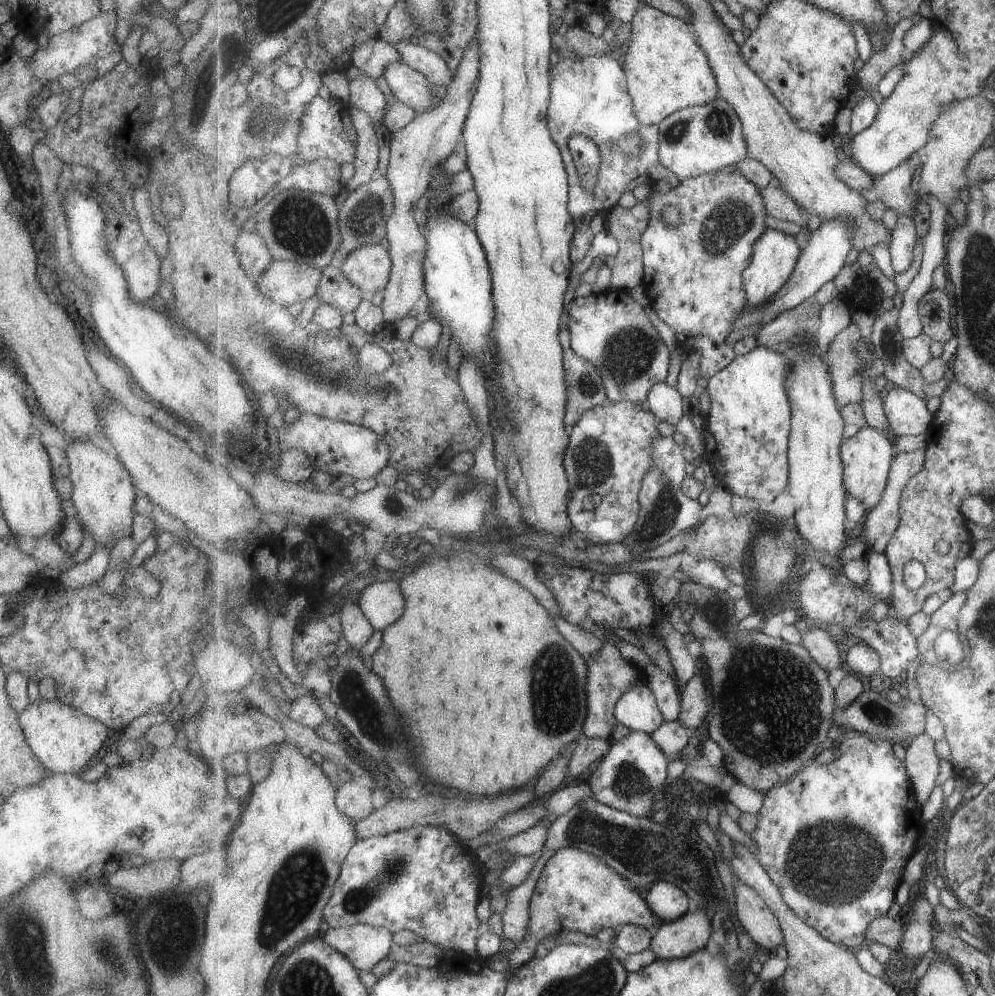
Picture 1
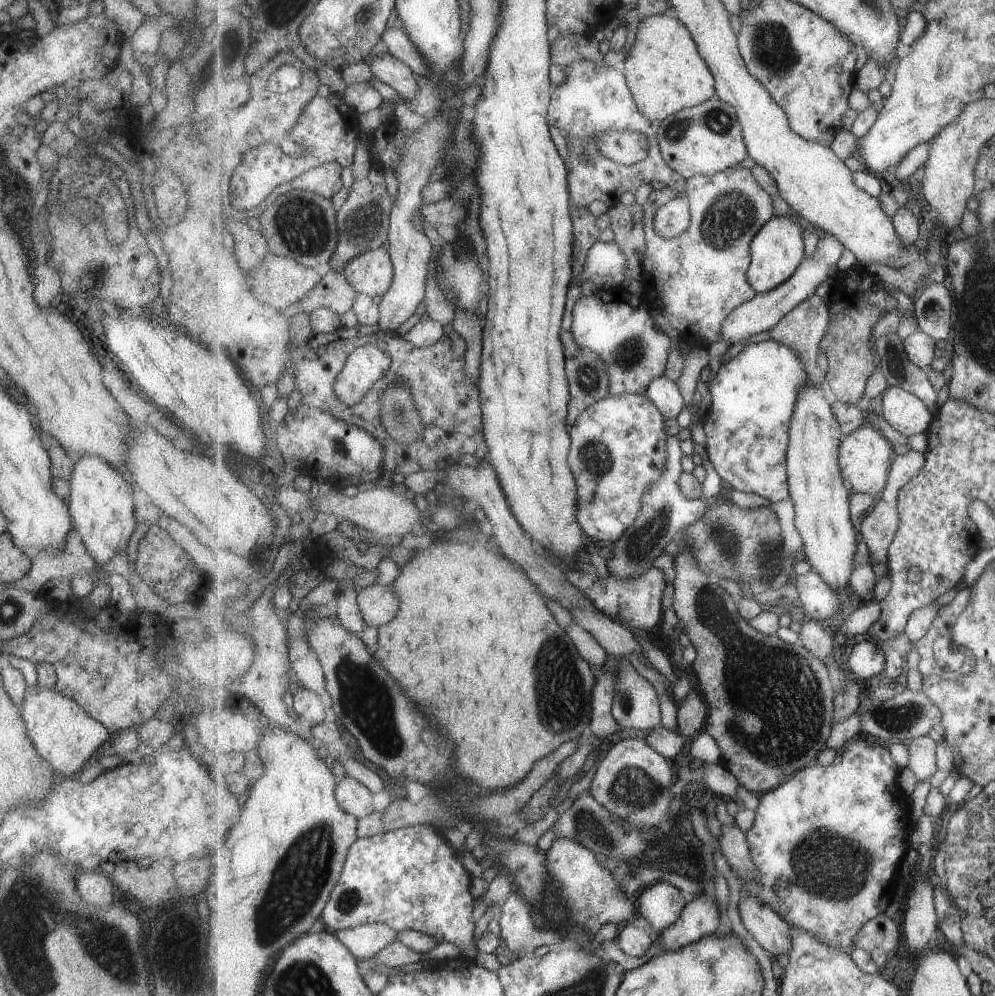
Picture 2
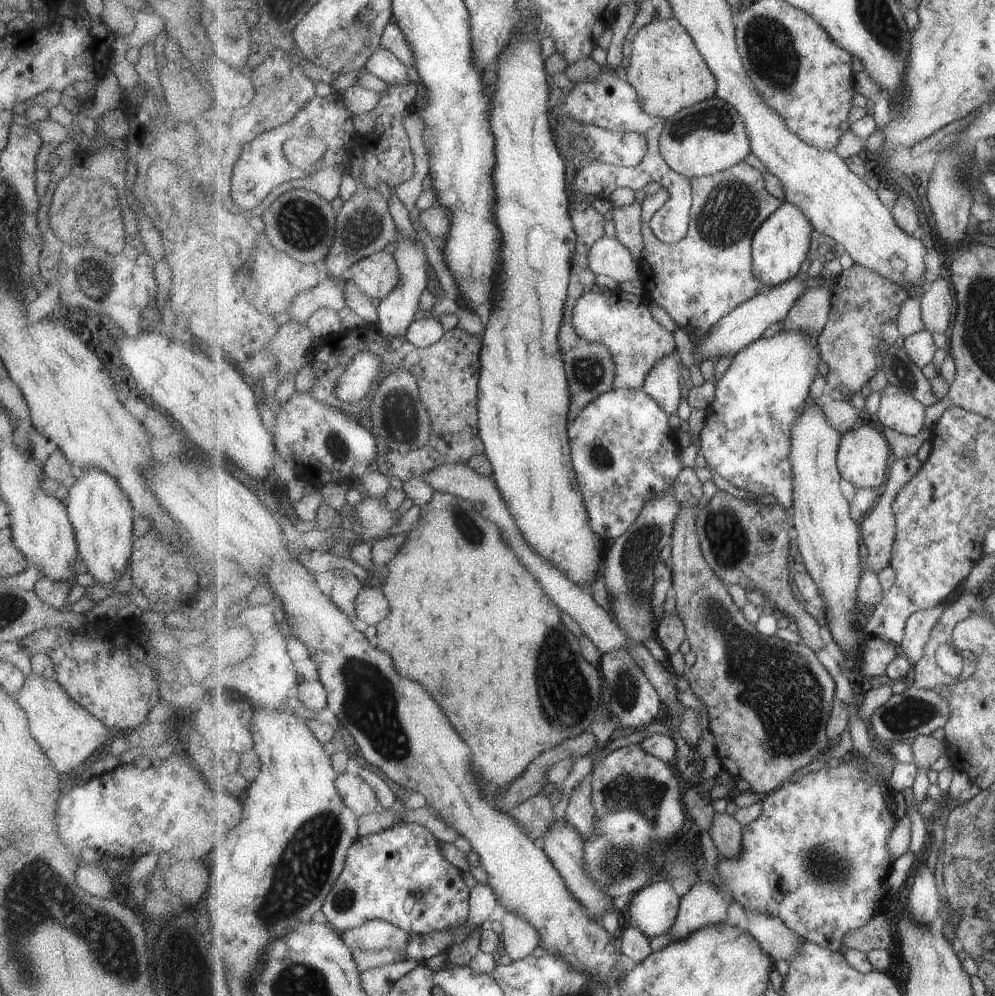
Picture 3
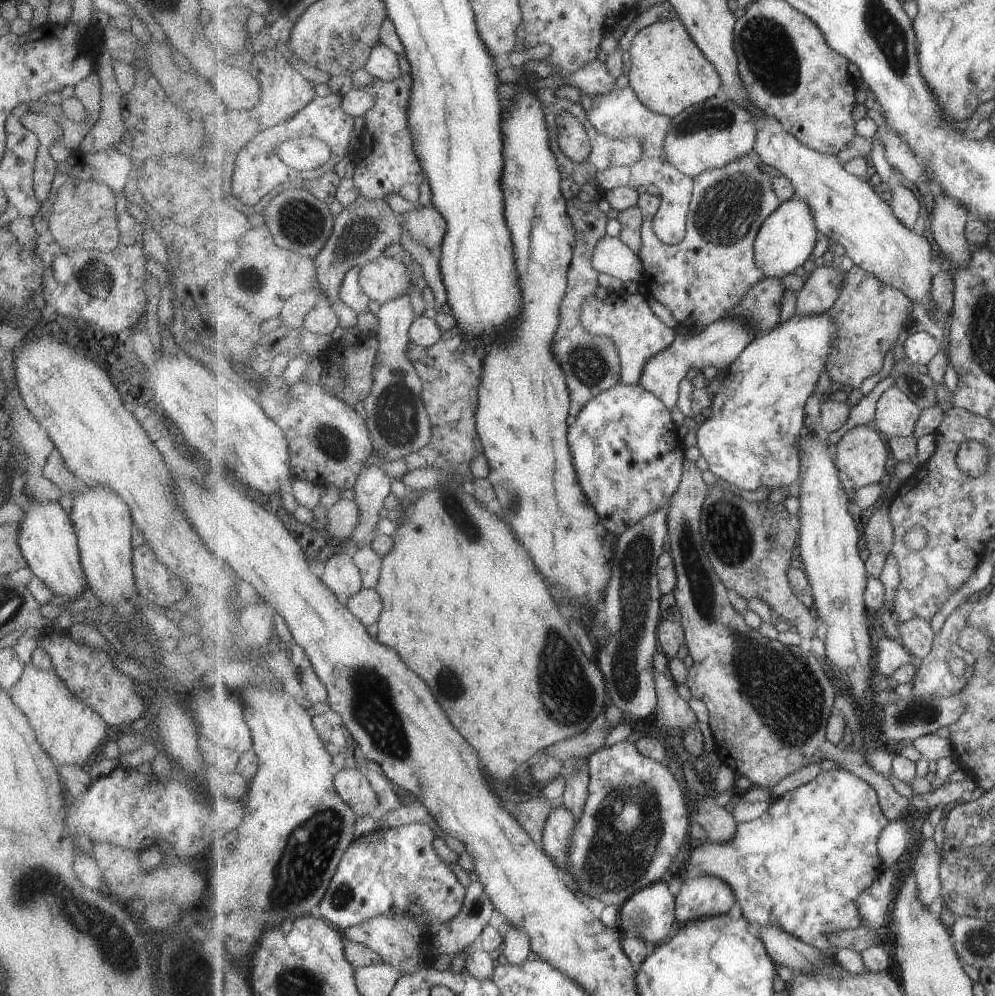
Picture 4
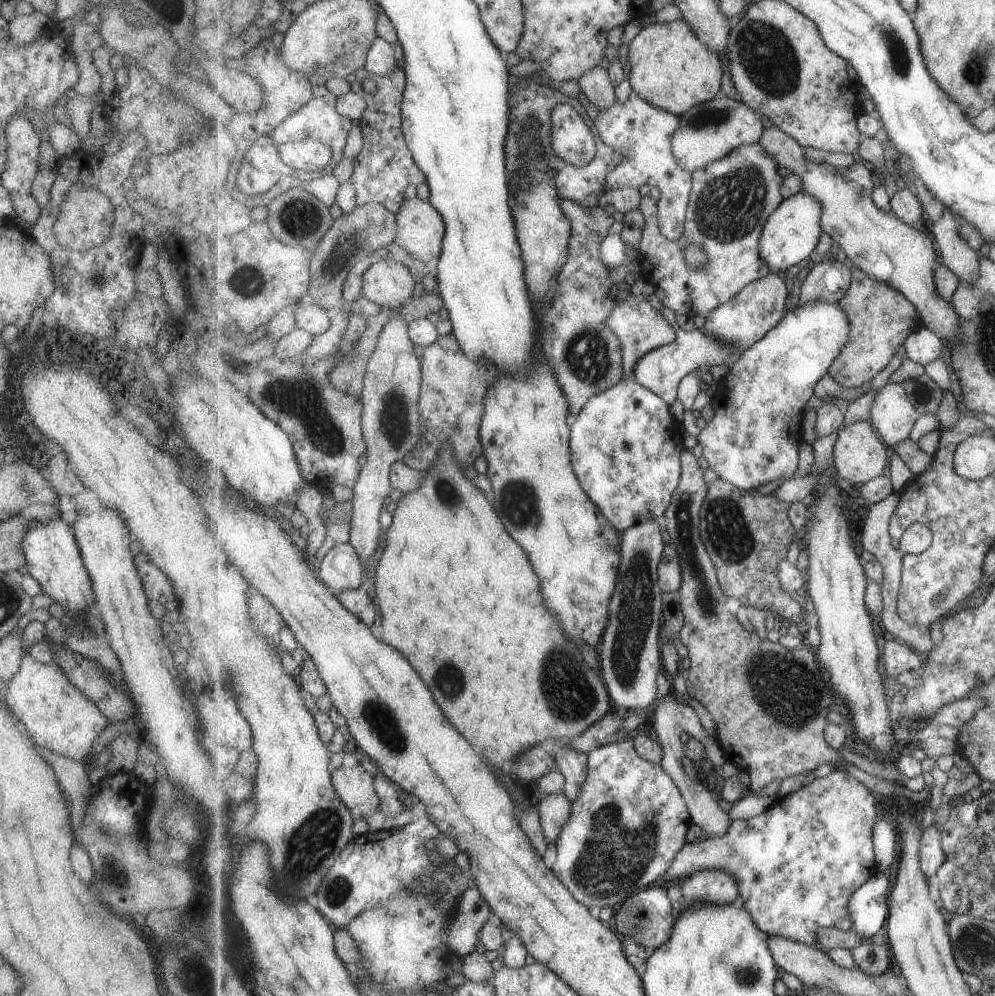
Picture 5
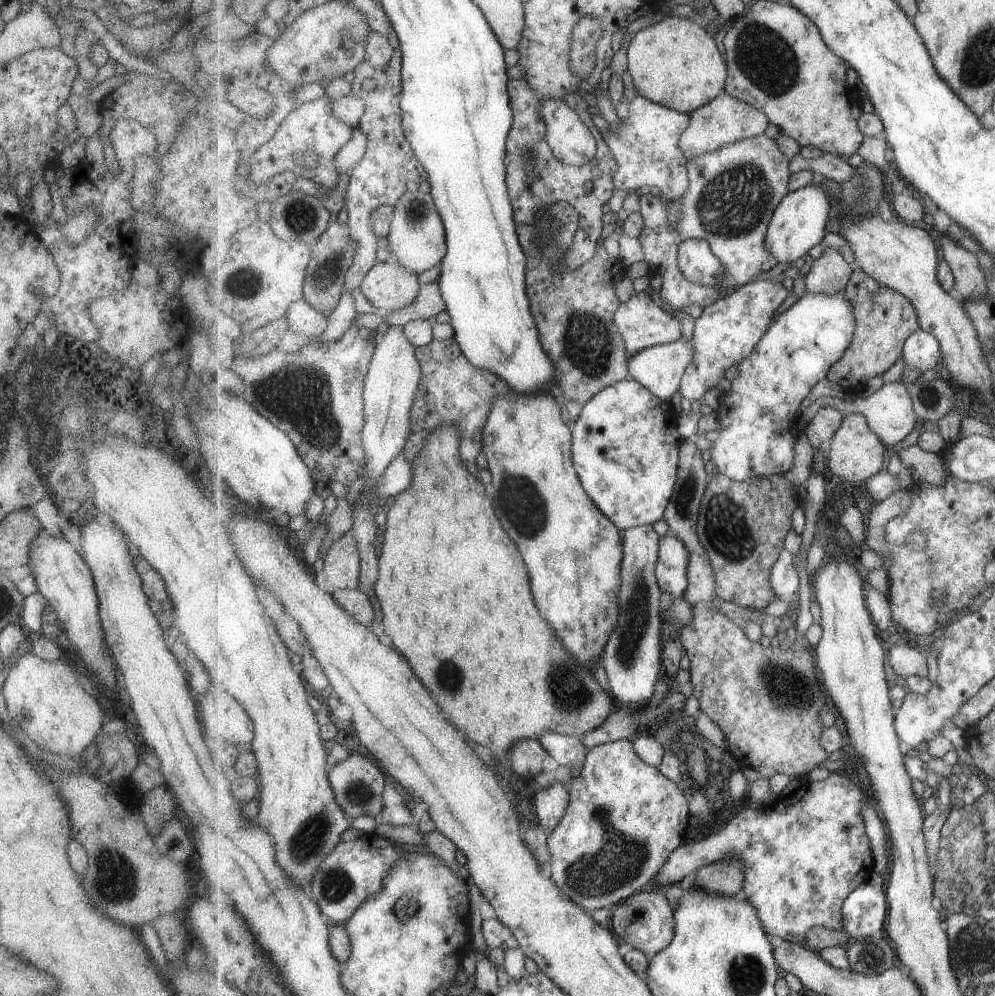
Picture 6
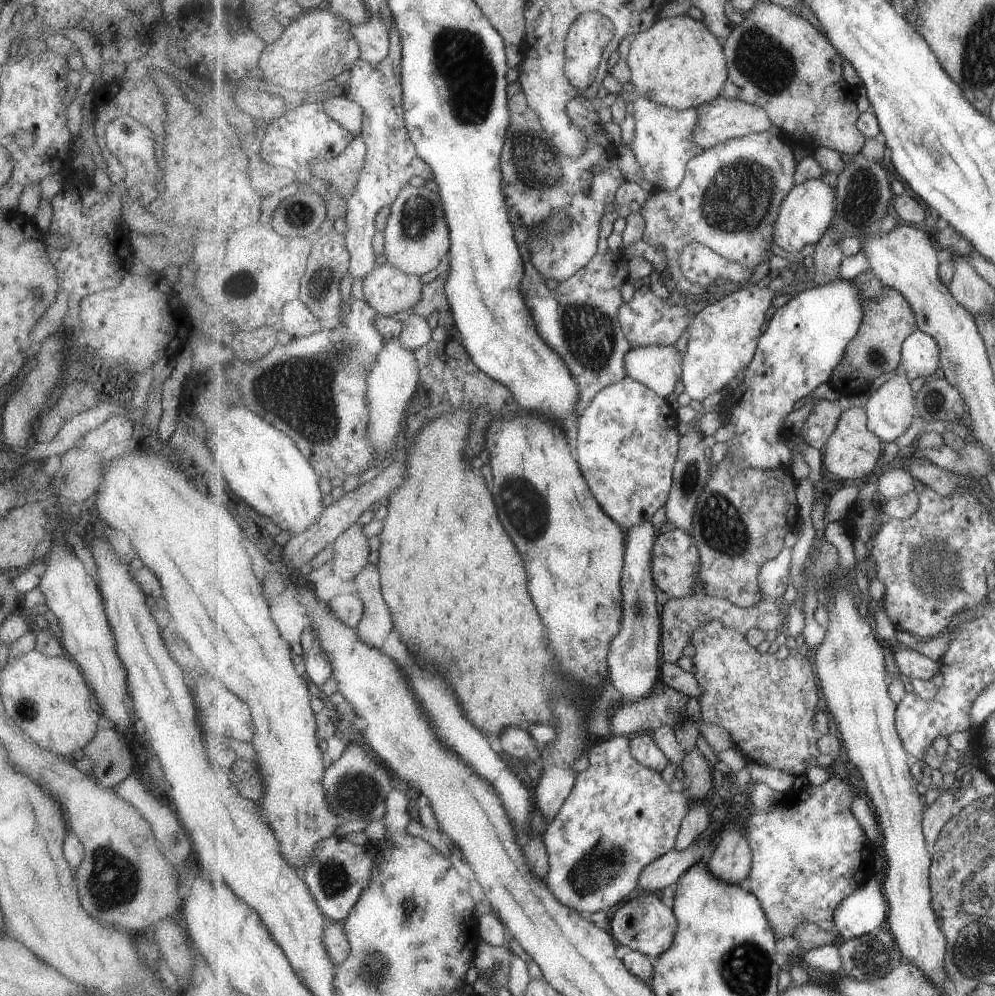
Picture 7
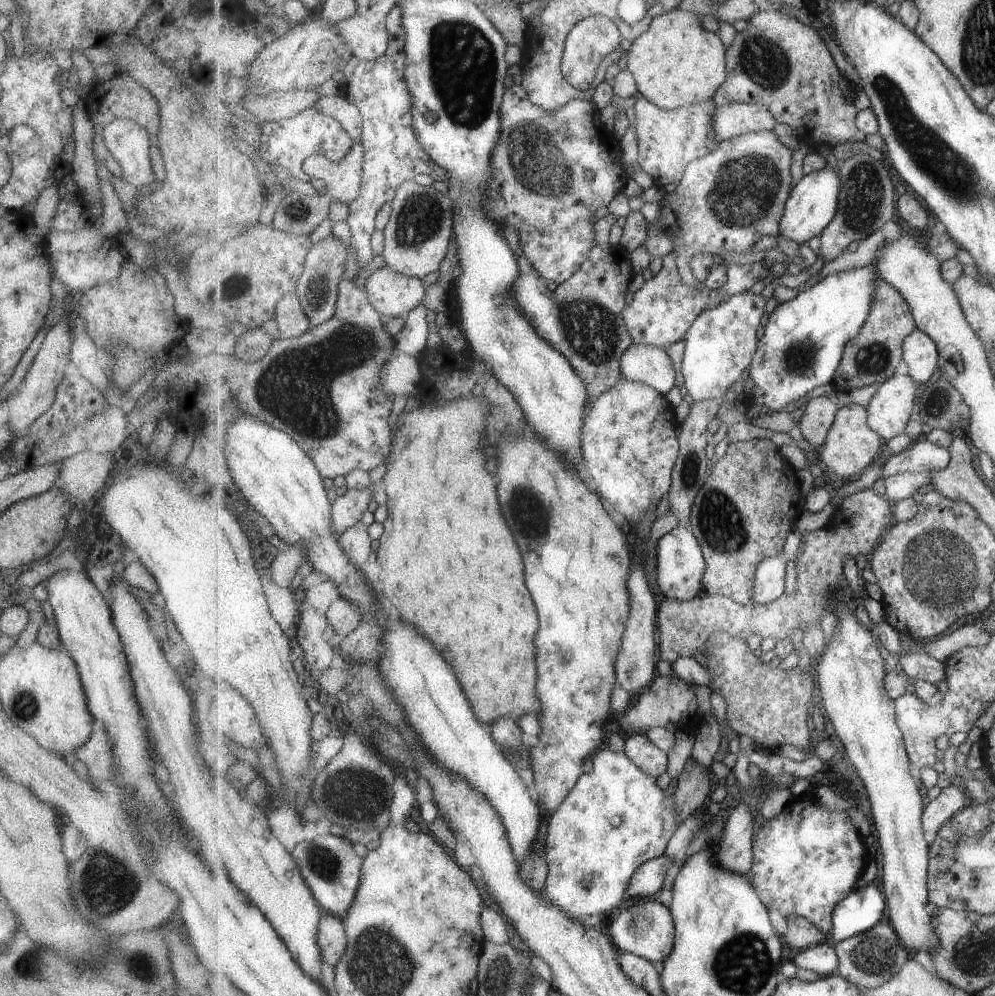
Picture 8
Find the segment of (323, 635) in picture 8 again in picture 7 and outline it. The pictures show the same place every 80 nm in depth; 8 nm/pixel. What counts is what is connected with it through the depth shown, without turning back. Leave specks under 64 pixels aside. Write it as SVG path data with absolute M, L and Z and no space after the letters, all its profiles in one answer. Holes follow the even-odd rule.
M310 620L310 625L308 626L307 629L305 629L305 632L302 634L302 644L303 648L303 658L305 658L305 664L307 667L307 679L313 681L316 685L321 685L325 684L329 678L334 677L334 666L332 665L332 662L330 661L330 658L327 656L327 653L324 651L323 645L321 644L318 632L316 631L316 628L311 625L311 620Z

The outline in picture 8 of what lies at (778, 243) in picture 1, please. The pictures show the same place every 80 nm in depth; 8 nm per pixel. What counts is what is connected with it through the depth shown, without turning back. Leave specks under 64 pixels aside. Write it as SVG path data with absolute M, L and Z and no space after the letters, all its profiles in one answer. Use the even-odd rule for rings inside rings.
M827 164L803 176L792 188L792 194L780 224L780 234L797 244L811 240L817 234L821 236L823 229L837 216L841 183L840 171L834 170Z

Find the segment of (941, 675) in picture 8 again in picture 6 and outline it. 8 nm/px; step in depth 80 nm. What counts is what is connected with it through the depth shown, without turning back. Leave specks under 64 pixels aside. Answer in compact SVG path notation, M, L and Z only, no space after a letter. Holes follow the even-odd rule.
M911 644L894 645L889 648L889 662L901 679L909 676L927 677L929 664L926 653Z

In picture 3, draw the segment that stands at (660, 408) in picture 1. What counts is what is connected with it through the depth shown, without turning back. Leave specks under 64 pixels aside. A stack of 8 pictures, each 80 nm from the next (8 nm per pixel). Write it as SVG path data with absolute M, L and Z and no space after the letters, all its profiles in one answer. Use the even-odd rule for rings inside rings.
M675 350L649 373L648 380L644 382L644 391L656 399L668 415L677 414L683 398L683 366L681 354Z

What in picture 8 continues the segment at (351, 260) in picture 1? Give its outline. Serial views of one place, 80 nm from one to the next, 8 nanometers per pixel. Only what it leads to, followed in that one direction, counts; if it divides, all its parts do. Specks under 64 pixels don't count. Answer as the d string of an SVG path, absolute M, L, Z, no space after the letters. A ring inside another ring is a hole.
M389 266L371 271L365 288L369 300L384 319L407 317L427 294L427 284L420 278L397 274Z

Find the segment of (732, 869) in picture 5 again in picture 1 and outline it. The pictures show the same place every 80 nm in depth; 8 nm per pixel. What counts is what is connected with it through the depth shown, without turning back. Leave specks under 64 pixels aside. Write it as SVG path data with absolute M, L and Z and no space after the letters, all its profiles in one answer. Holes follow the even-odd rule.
M848 733L837 745L841 749L839 758L831 761L828 765L821 765L812 761L789 781L773 787L764 794L762 807L756 814L759 819L757 830L749 836L757 846L756 859L767 869L769 876L777 885L777 888L780 888L785 902L793 909L793 912L801 920L815 927L821 933L821 936L824 936L831 942L841 943L852 950L858 950L864 946L869 925L876 918L884 917L889 912L889 908L893 906L897 888L899 888L899 884L903 880L905 866L907 866L909 858L923 844L926 821L922 817L922 805L918 801L912 786L908 768L904 761L899 760L895 756L893 742L883 738L874 738L870 735L862 736L857 733Z

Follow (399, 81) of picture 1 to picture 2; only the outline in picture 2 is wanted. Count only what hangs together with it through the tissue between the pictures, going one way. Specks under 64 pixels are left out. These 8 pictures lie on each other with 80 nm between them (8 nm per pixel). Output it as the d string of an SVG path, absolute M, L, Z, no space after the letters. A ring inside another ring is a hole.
M392 53L375 57L370 69L377 79L393 88L406 103L419 94L419 82L415 80L414 70Z

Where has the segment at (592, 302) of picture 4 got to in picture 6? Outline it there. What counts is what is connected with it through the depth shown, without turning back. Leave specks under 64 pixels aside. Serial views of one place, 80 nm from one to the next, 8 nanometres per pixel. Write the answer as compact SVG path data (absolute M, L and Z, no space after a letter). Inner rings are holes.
M647 291L634 293L627 302L622 303L613 320L615 320L615 324L617 324L617 328L625 340L629 361L635 354L641 353L641 350L673 343L681 338L681 320L674 313L665 312L657 304L657 296L649 296Z

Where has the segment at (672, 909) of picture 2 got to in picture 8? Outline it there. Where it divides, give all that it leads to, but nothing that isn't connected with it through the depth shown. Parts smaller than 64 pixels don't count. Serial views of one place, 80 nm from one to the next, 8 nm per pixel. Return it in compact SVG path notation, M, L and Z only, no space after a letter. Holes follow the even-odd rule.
M656 898L639 899L627 910L621 910L611 923L609 933L620 952L636 954L660 967L676 948L674 916L670 907L663 906Z

